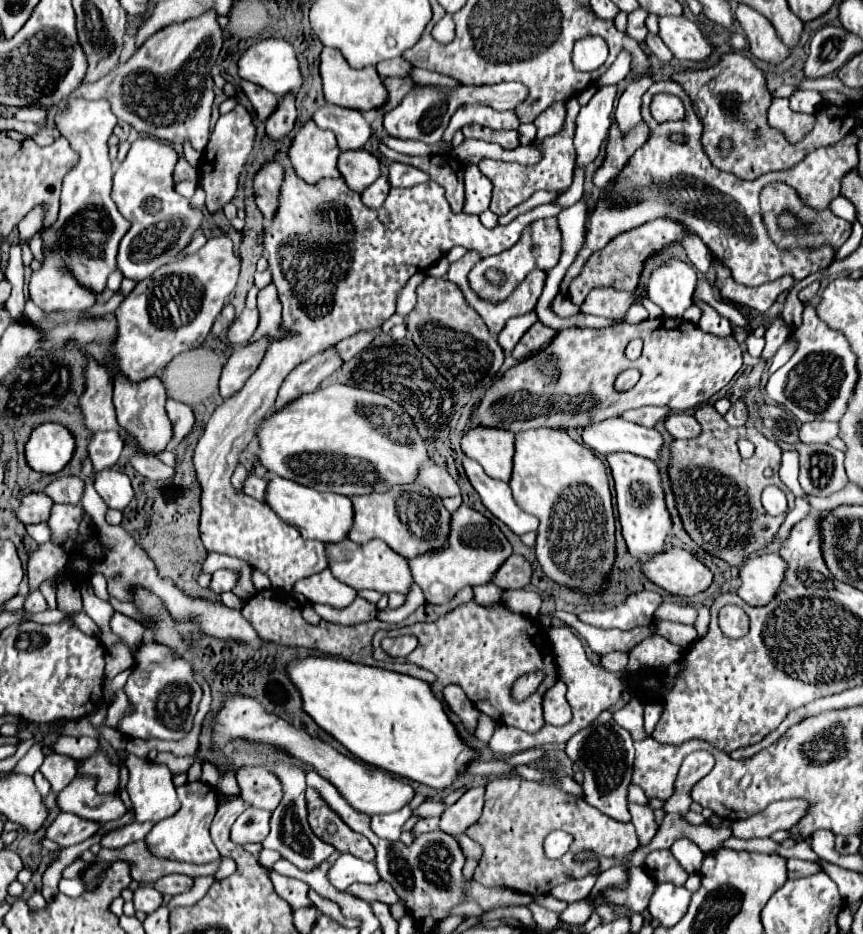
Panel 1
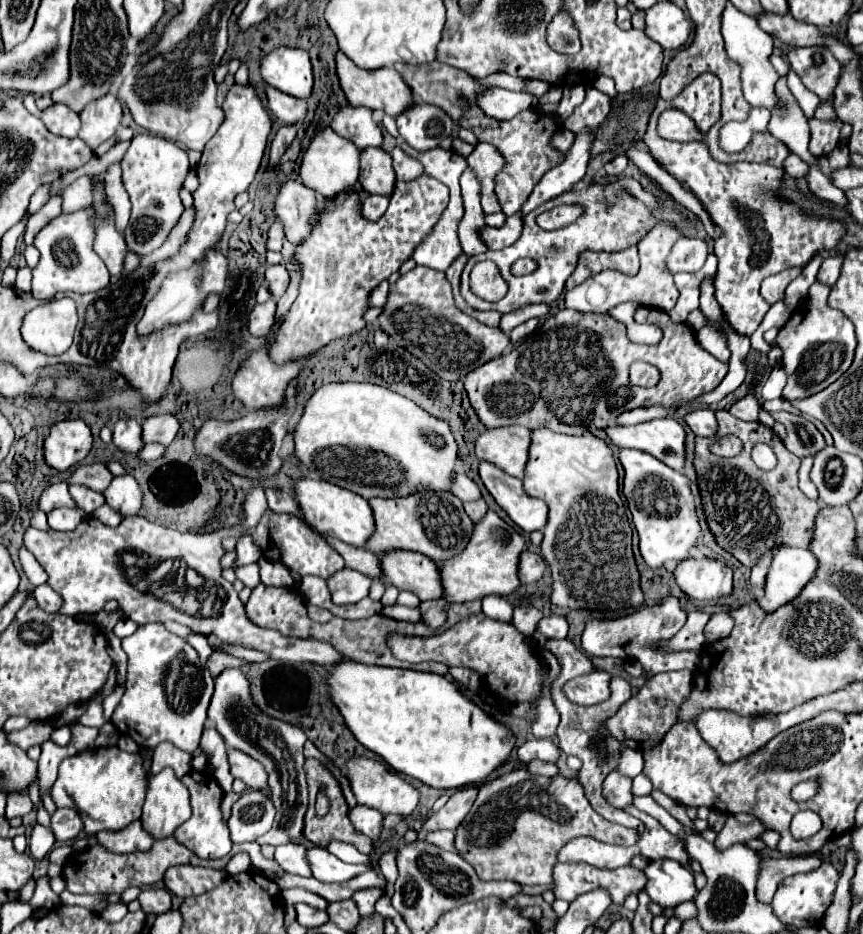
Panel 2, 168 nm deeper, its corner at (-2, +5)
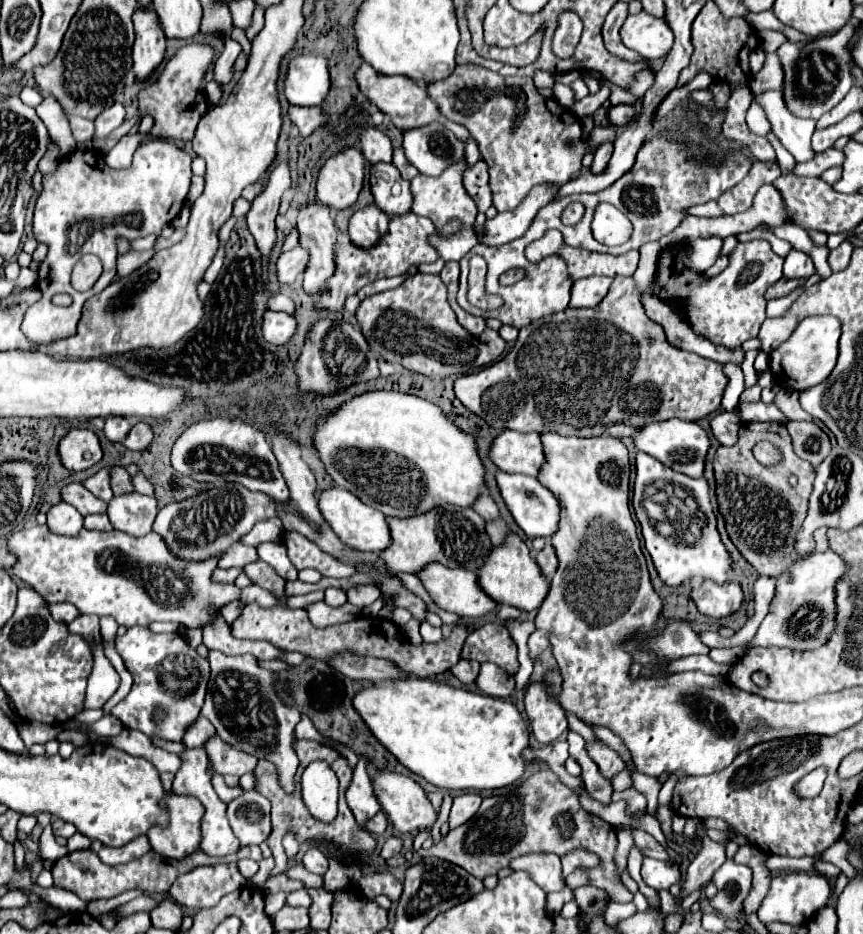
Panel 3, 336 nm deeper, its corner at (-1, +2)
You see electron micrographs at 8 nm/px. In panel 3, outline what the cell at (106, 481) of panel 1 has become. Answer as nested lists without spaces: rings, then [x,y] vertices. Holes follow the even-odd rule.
[[[140,493],[114,497],[108,505],[108,517],[112,527],[130,537],[148,535],[152,531],[152,523],[156,515],[158,515],[156,499]]]

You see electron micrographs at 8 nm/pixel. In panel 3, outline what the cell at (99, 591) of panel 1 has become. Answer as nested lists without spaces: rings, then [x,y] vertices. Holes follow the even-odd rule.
[[[102,617],[100,619],[100,635],[102,635],[102,641],[104,643],[110,643],[114,637],[116,637],[116,621],[112,621],[112,617]]]

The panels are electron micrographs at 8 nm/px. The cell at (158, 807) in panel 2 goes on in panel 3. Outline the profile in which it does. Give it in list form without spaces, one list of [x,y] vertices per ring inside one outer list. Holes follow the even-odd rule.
[[[168,793],[164,803],[170,809],[170,825],[166,829],[152,827],[148,831],[152,849],[168,859],[182,859],[200,851],[204,805],[194,797],[180,797],[176,793]]]

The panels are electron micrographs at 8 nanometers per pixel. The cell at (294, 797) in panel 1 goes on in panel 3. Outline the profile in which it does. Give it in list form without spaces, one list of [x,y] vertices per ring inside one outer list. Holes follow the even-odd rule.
[[[208,651],[210,681],[202,707],[202,715],[212,721],[220,737],[258,759],[268,759],[276,763],[280,771],[280,781],[284,789],[294,791],[294,775],[298,767],[296,751],[292,749],[294,727],[300,721],[300,711],[288,707],[276,695],[276,673],[258,665],[258,659],[250,653],[244,655],[224,655],[220,651]]]

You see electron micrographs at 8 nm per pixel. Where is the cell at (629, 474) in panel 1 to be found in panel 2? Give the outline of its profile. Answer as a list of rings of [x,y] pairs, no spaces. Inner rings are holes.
[[[619,450],[623,466],[623,494],[627,498],[633,524],[639,534],[639,550],[651,568],[661,568],[665,562],[681,562],[689,558],[689,548],[695,546],[701,528],[695,516],[689,480],[641,450]]]

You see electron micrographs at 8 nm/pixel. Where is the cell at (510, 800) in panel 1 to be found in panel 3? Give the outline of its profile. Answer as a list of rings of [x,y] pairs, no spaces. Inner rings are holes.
[[[540,771],[510,793],[484,799],[472,821],[450,829],[450,833],[442,841],[428,850],[420,848],[418,854],[422,858],[440,857],[464,867],[474,877],[484,879],[486,875],[496,875],[502,867],[508,867],[512,859],[524,853],[548,851],[566,855],[574,849],[586,849],[600,857],[600,865],[596,868],[578,867],[566,877],[567,886],[574,890],[582,885],[594,885],[606,889],[612,901],[630,903],[634,895],[624,887],[618,875],[618,867],[614,867],[616,845],[618,839],[612,825],[582,809],[576,793],[572,793],[556,773]]]

